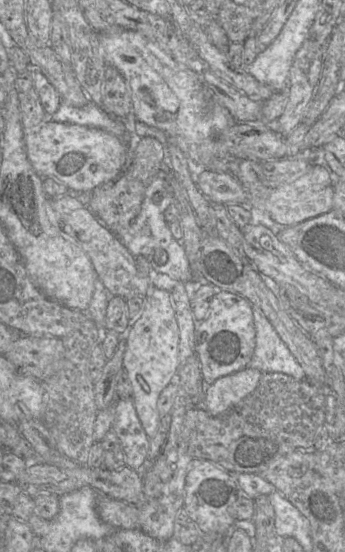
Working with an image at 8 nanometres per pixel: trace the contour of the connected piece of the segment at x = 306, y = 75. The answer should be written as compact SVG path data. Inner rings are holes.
M309 37L295 55L288 78L288 100L281 116L270 126L272 129L287 136L302 122L323 62L324 47Z

